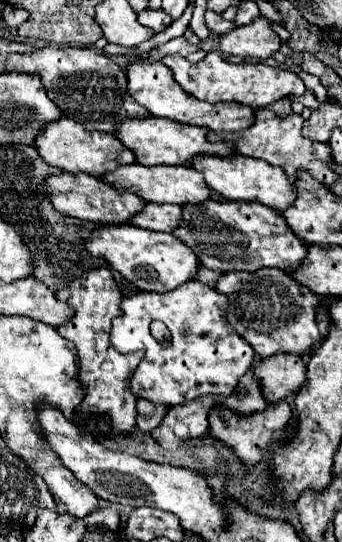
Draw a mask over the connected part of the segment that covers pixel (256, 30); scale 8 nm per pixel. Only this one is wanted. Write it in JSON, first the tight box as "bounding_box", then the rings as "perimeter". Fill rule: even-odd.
{"bounding_box":[218,16,282,58],"perimeter":[[[258,16],[248,26],[238,26],[232,32],[220,36],[218,48],[224,56],[250,56],[250,58],[270,58],[282,40],[272,30],[272,24]]]}

